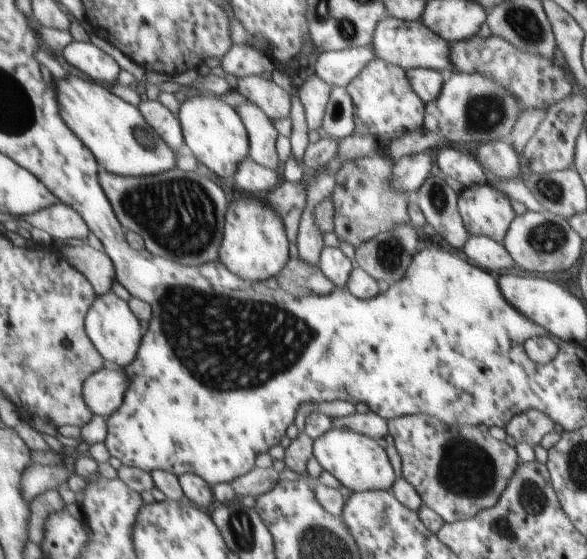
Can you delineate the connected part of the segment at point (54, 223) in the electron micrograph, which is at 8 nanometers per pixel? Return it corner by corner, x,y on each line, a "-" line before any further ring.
59,200
54,207
44,208
36,214
19,216
17,223
24,220
27,223
48,232
53,238
63,241
78,240
86,241
90,236
90,230
86,219
77,212
74,207

